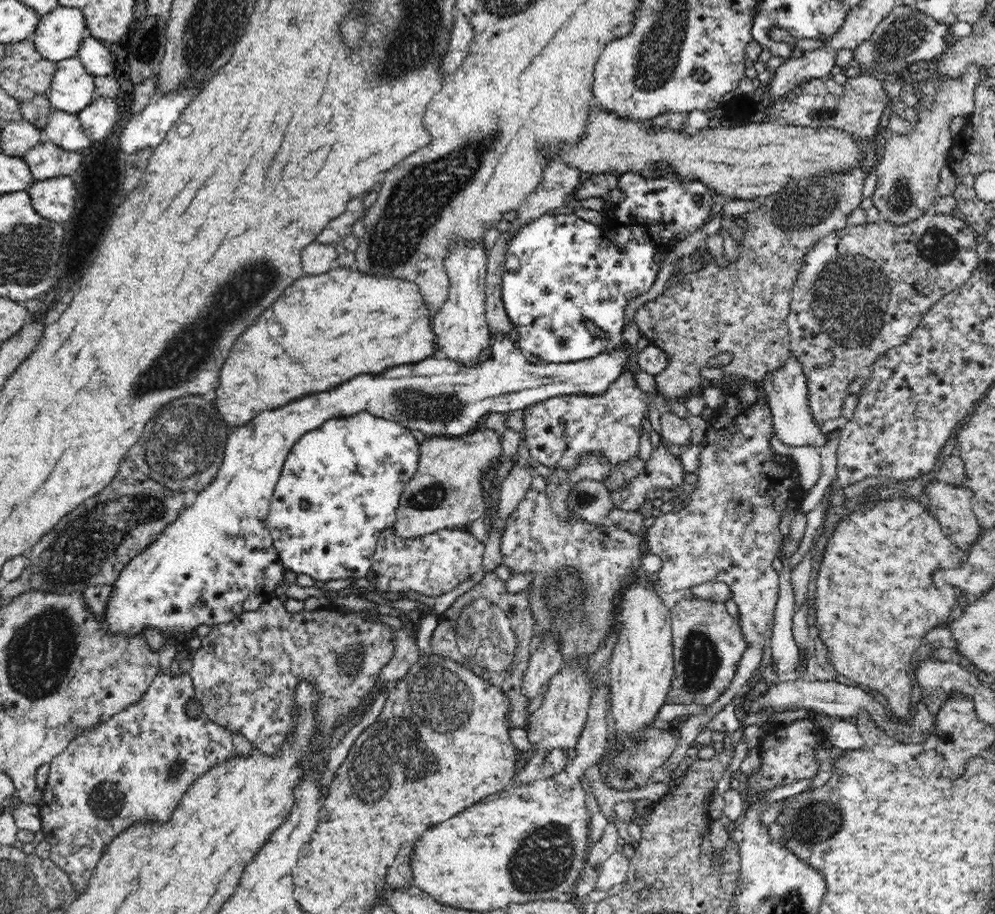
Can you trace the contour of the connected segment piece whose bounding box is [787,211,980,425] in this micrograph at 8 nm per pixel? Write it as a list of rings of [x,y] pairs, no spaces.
[[[931,211],[920,213],[918,218],[912,222],[902,225],[894,225],[886,220],[880,220],[875,224],[864,224],[862,226],[846,226],[840,231],[833,231],[820,238],[806,254],[802,260],[798,276],[795,277],[794,286],[791,289],[790,312],[787,316],[787,327],[790,333],[790,352],[801,364],[803,373],[806,375],[809,390],[809,409],[817,425],[822,425],[828,420],[840,418],[842,416],[842,404],[844,398],[848,396],[848,386],[856,380],[856,376],[861,376],[866,365],[874,361],[880,353],[906,341],[907,336],[914,331],[915,326],[922,320],[923,313],[931,305],[934,305],[944,294],[952,289],[958,288],[971,276],[971,270],[978,264],[979,256],[976,253],[976,245],[979,236],[960,218],[956,213],[935,214]]]

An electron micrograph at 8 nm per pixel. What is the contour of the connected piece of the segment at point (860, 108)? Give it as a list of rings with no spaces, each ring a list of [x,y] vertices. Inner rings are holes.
[[[864,73],[858,78],[850,78],[843,85],[844,94],[842,96],[833,96],[824,90],[823,85],[818,94],[818,79],[810,79],[808,84],[804,84],[802,90],[796,92],[796,98],[792,98],[790,102],[786,100],[776,100],[772,102],[772,106],[768,108],[770,116],[780,116],[786,118],[794,125],[802,127],[830,127],[844,131],[846,135],[854,135],[855,140],[861,143],[873,144],[876,140],[876,128],[884,114],[884,109],[888,106],[889,95],[882,88],[881,78],[870,73]],[[820,96],[820,100],[818,100]]]

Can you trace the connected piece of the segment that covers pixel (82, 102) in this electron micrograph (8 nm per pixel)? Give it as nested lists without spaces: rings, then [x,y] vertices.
[[[78,56],[55,63],[55,74],[51,81],[50,89],[45,93],[45,96],[50,102],[52,110],[78,116],[94,100],[94,76],[86,71],[86,67],[83,66]]]

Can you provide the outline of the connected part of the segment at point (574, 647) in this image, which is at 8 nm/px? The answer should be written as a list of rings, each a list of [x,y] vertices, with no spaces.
[[[586,454],[580,458],[580,462],[574,468],[550,470],[551,475],[546,477],[546,489],[538,492],[530,488],[524,494],[524,498],[520,500],[514,514],[506,520],[504,530],[501,530],[501,552],[504,556],[504,565],[512,571],[512,575],[520,573],[534,575],[534,580],[529,585],[529,605],[540,629],[536,637],[540,636],[540,633],[546,628],[556,628],[559,632],[556,642],[560,647],[562,660],[566,664],[572,661],[581,663],[582,660],[587,663],[590,655],[605,645],[607,636],[614,629],[614,602],[618,600],[619,590],[636,573],[642,571],[645,574],[642,560],[648,553],[643,548],[643,531],[630,534],[626,529],[616,526],[614,534],[608,534],[609,528],[603,525],[577,524],[572,523],[572,519],[564,523],[564,518],[569,516],[566,500],[568,500],[568,494],[570,494],[571,488],[574,488],[574,484],[582,478],[603,483],[604,477],[608,476],[610,472],[610,466],[611,464],[605,456]]]

